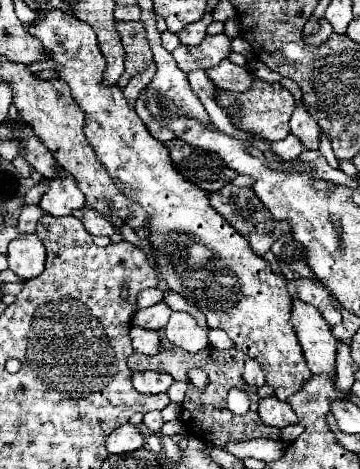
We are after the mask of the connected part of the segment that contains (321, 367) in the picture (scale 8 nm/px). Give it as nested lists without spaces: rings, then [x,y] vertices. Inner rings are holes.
[[[295,295],[291,297],[291,323],[297,333],[297,339],[303,349],[303,357],[311,369],[311,373],[331,373],[335,375],[335,353],[337,353],[337,339],[333,339],[333,333],[329,325],[323,321],[321,313],[307,303],[301,303]]]

